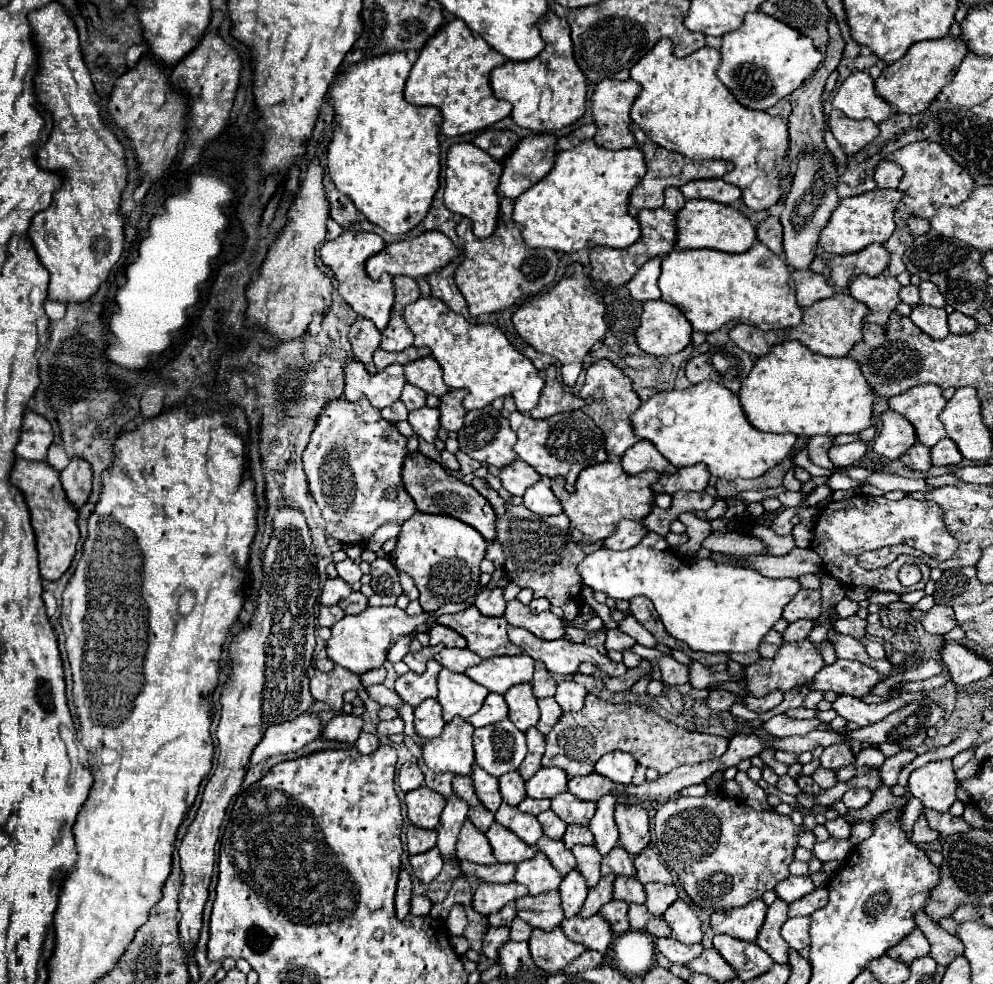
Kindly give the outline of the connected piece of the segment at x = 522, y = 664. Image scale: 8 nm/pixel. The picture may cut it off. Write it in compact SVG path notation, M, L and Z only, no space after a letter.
M527 654L519 656L495 656L481 664L467 668L465 674L477 684L485 686L489 692L505 694L509 686L531 682L533 678L533 658Z

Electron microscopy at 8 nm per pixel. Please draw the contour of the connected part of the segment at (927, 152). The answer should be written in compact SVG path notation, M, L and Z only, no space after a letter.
M931 140L907 144L901 150L895 150L893 154L885 156L885 160L895 162L903 168L905 174L901 178L899 192L903 194L903 204L913 212L913 216L919 218L933 218L933 214L937 214L937 208L943 204L957 206L965 202L975 188L969 172L965 172L965 168L961 168L949 154L943 152L941 146Z

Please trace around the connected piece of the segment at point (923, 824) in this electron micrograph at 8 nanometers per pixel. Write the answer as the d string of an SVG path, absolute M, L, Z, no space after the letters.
M921 814L919 820L917 820L915 826L913 826L913 836L911 836L911 840L917 842L917 844L927 844L927 842L933 842L937 836L939 836L939 832L933 830L933 828L929 828L925 816Z

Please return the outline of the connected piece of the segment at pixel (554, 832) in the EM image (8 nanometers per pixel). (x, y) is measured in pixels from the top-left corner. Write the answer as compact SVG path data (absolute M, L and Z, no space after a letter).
M545 810L545 812L541 812L541 814L537 816L537 820L541 822L543 832L545 832L549 838L555 838L555 840L561 840L561 838L563 838L567 824L565 824L557 814L553 814L551 810Z

